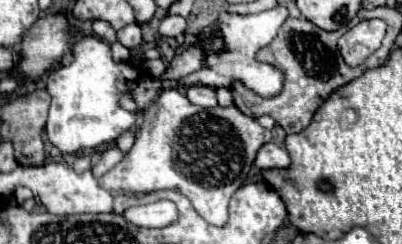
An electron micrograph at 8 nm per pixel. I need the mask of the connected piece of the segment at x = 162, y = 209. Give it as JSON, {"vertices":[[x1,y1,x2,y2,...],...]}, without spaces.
{"vertices":[[158,200,146,206,130,208,130,222,140,228,164,228,178,220,176,204,170,200]]}

